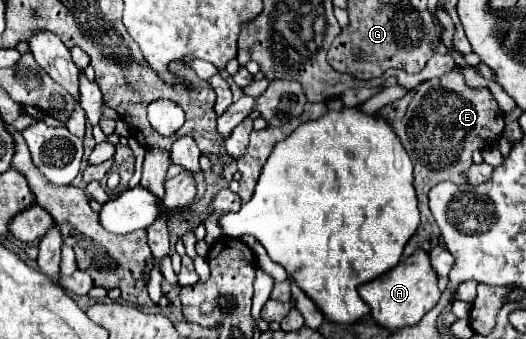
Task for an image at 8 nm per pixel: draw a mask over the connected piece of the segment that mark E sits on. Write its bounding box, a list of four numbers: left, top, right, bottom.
[376,67,504,259]

